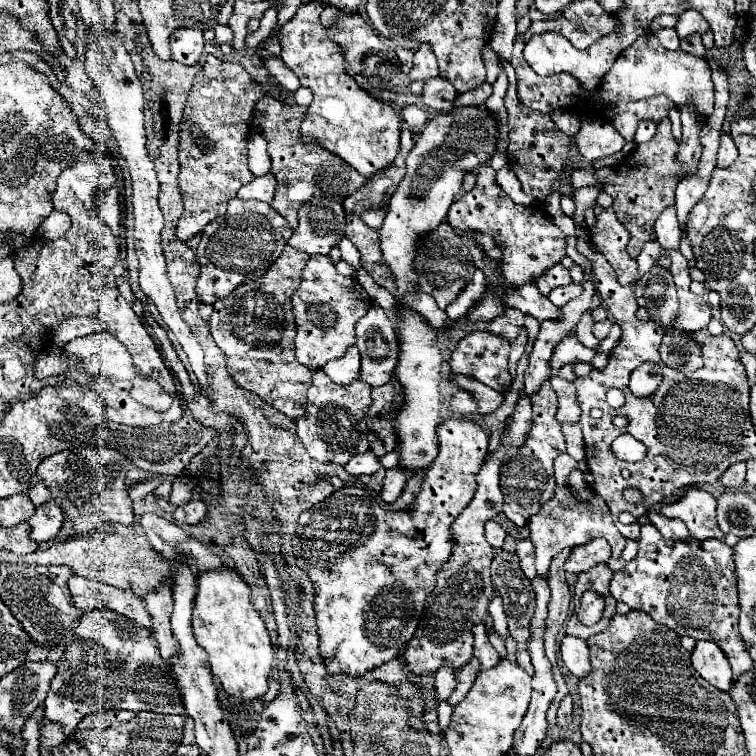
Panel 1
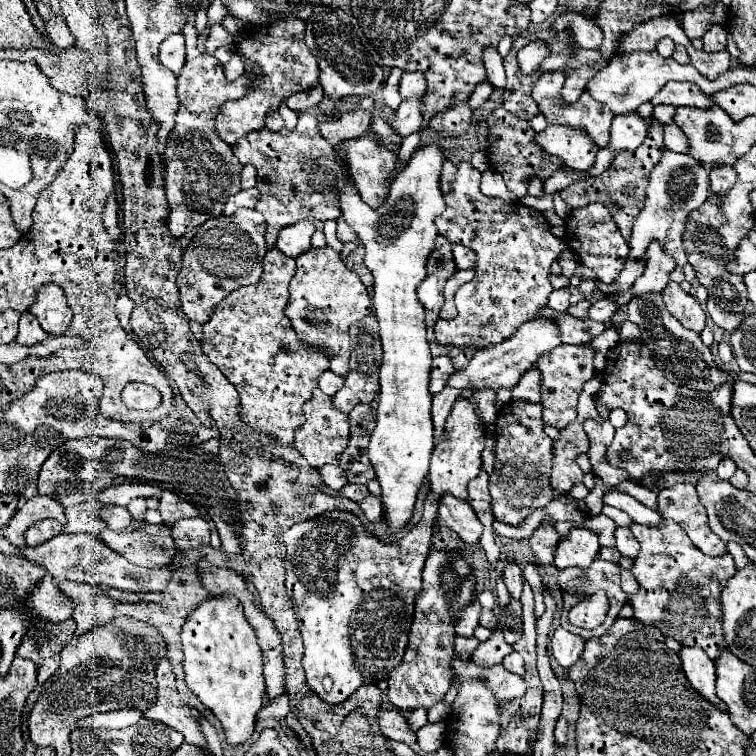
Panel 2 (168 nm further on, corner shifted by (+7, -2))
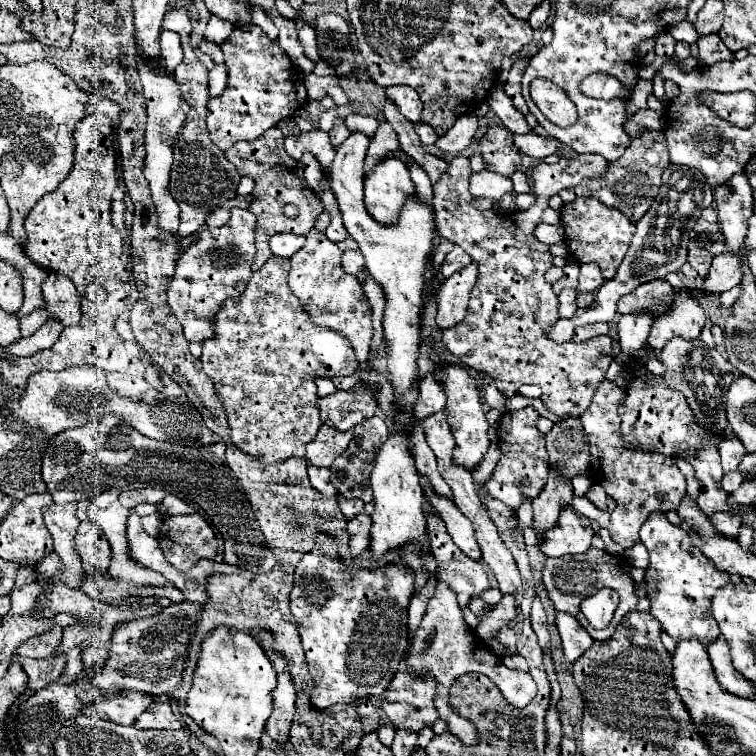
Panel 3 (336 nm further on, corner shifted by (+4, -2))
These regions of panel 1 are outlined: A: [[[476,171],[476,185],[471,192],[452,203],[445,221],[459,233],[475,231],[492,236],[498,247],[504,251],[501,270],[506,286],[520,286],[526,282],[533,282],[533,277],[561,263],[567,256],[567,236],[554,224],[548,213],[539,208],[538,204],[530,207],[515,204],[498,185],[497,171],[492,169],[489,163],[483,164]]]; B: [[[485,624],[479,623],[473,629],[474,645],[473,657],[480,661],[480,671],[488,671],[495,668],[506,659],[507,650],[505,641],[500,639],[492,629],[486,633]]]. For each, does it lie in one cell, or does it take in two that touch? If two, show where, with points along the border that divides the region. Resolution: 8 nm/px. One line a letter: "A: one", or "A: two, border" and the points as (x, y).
A: one
B: two, border (487, 634), (488, 641), (501, 659)

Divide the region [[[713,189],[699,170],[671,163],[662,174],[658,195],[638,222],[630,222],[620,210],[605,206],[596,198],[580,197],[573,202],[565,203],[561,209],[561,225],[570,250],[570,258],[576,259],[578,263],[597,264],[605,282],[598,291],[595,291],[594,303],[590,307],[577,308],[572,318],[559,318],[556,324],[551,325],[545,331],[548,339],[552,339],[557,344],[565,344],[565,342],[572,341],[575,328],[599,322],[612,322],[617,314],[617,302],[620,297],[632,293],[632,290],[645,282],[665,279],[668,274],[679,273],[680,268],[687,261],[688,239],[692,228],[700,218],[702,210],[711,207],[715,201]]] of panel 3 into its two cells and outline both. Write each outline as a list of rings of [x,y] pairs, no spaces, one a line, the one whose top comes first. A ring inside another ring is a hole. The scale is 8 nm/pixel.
[[[671,163],[661,177],[658,195],[652,201],[646,214],[635,222],[634,237],[625,254],[616,277],[605,281],[595,291],[594,303],[590,307],[577,308],[572,318],[559,318],[545,331],[548,339],[557,344],[572,341],[574,329],[594,323],[608,323],[617,314],[617,302],[620,297],[632,293],[632,290],[645,282],[665,279],[671,273],[679,273],[687,261],[688,239],[692,228],[700,218],[702,210],[711,207],[714,200],[713,187],[708,185],[704,175],[699,170]]]
[[[580,197],[565,203],[561,209],[561,216],[570,258],[576,259],[578,263],[597,264],[605,281],[615,278],[634,237],[635,223],[630,222],[620,210],[605,206],[600,200],[591,197]]]

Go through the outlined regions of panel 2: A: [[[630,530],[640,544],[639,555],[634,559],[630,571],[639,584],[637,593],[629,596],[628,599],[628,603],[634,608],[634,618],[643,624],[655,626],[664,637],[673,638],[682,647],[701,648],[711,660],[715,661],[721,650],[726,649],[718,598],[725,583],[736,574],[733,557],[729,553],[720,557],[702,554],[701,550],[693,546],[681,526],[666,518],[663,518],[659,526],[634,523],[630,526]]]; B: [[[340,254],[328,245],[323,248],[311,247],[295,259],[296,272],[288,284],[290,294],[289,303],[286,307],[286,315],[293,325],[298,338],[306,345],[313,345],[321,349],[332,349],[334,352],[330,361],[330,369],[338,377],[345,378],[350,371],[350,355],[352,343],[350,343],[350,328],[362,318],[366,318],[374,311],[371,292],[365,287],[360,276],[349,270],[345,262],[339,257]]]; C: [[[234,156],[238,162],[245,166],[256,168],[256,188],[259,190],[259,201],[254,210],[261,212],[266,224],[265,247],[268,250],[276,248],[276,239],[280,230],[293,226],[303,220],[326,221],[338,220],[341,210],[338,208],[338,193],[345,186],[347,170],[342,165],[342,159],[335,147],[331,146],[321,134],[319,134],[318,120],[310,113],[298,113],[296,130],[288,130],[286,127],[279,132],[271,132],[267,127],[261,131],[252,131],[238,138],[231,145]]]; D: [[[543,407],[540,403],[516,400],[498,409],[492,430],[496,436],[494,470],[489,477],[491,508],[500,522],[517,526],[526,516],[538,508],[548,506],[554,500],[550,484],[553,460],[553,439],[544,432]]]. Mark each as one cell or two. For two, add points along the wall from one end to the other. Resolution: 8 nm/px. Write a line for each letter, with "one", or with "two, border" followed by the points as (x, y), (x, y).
A: one
B: one
C: one
D: one

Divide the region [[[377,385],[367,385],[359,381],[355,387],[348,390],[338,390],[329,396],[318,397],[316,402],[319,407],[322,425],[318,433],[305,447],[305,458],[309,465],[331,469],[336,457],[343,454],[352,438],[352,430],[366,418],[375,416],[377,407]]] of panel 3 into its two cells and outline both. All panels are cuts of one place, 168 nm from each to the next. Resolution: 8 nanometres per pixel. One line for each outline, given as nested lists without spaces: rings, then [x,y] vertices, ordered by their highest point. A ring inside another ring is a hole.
[[[359,381],[348,390],[338,390],[329,396],[318,397],[322,425],[333,426],[342,432],[353,430],[366,418],[375,416],[377,407],[377,385]]]
[[[320,425],[318,433],[305,447],[309,465],[331,469],[336,457],[343,454],[352,438],[352,430],[342,432],[333,426]]]

